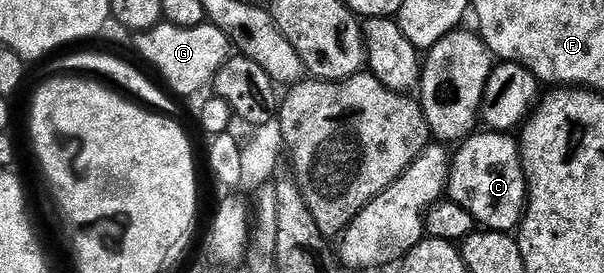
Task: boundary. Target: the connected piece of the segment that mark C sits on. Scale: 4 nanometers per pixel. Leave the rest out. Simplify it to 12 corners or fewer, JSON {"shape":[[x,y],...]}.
{"shape":[[460,141],[448,199],[490,232],[516,233],[527,203],[521,146]]}

